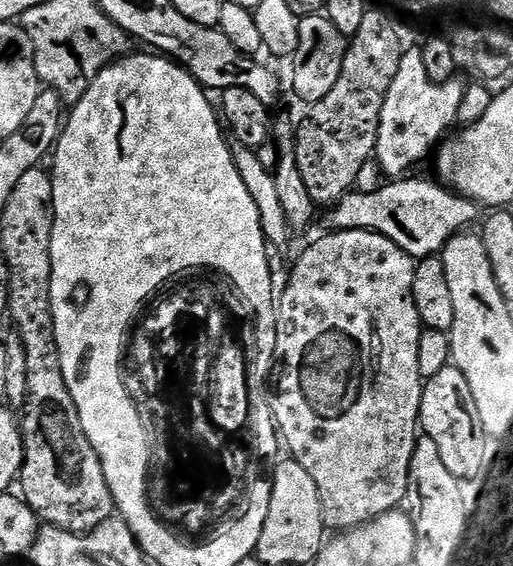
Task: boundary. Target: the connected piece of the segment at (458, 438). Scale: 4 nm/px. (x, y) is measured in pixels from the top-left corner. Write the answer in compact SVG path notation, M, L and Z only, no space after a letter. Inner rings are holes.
M450 365L442 369L442 373L434 373L434 377L425 382L419 430L428 435L434 445L438 445L438 453L441 454L446 469L450 469L456 479L469 481L468 479L476 479L480 474L481 478L485 474L489 466L490 436L484 432L478 415L478 404L474 401L474 392L470 389L465 374L458 368Z

